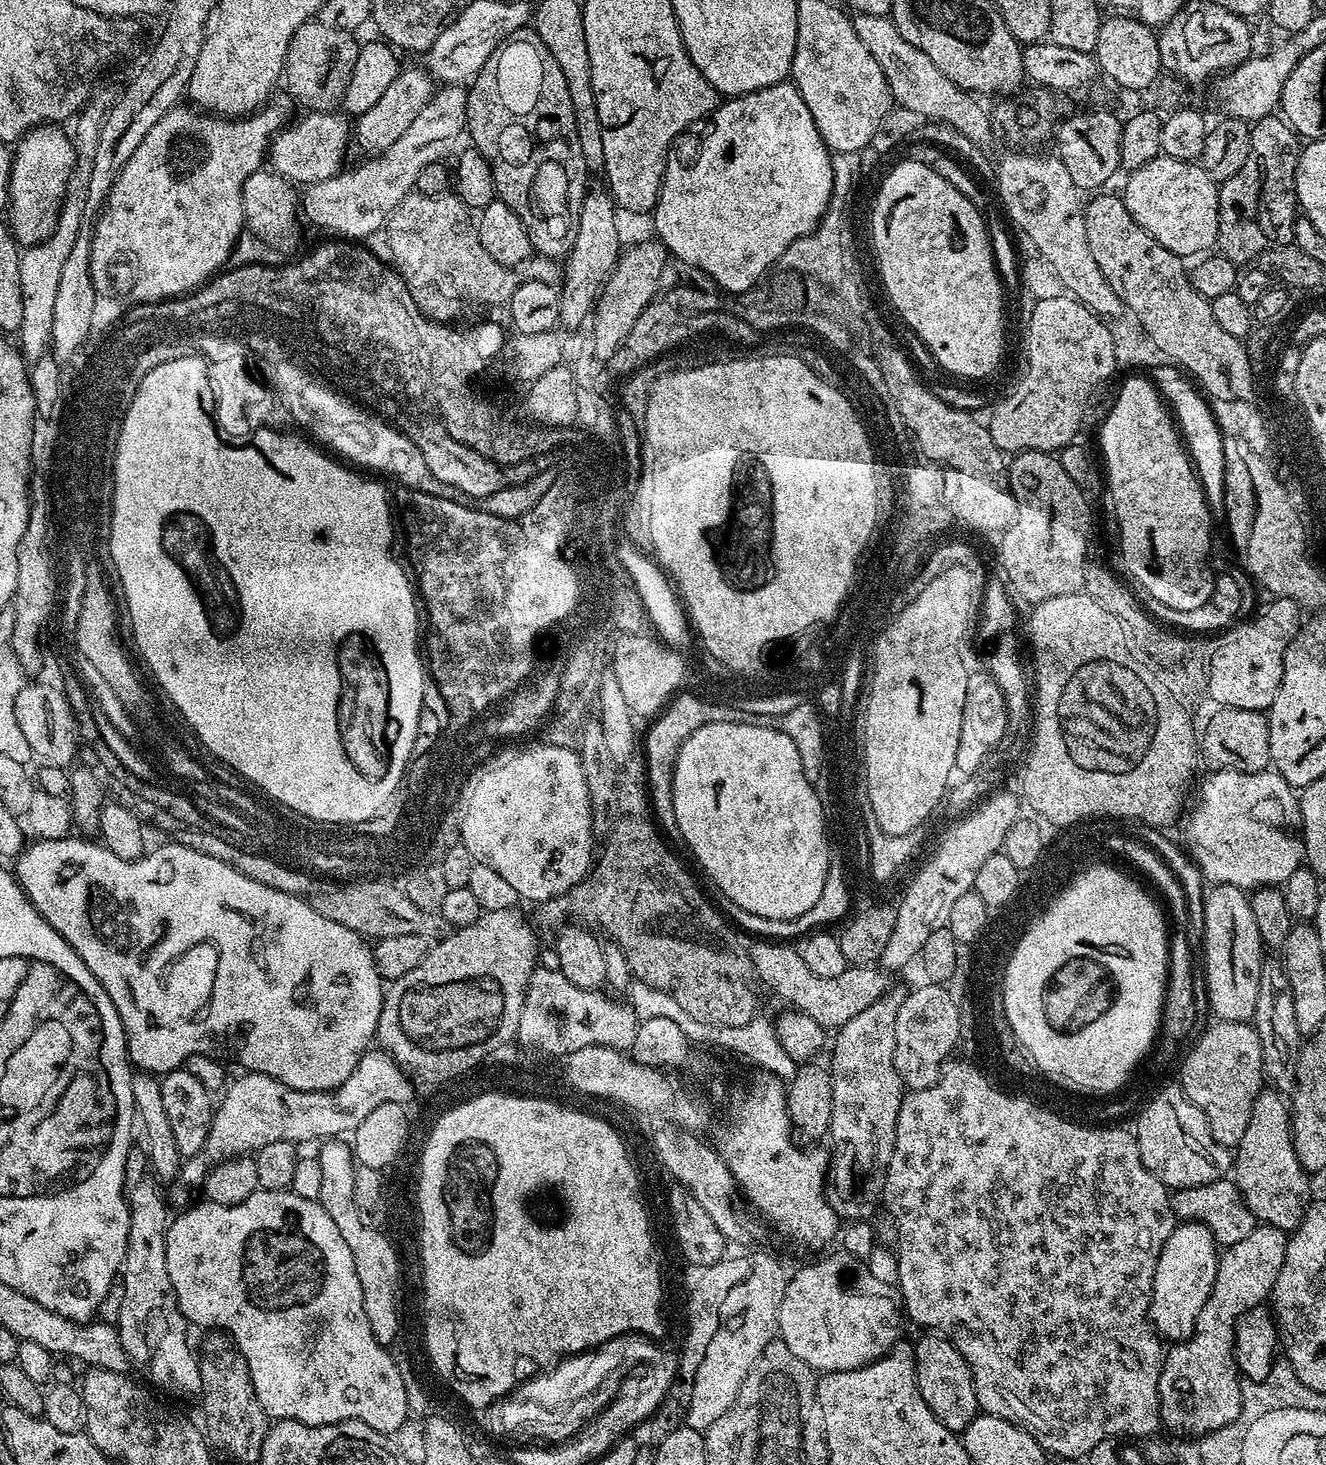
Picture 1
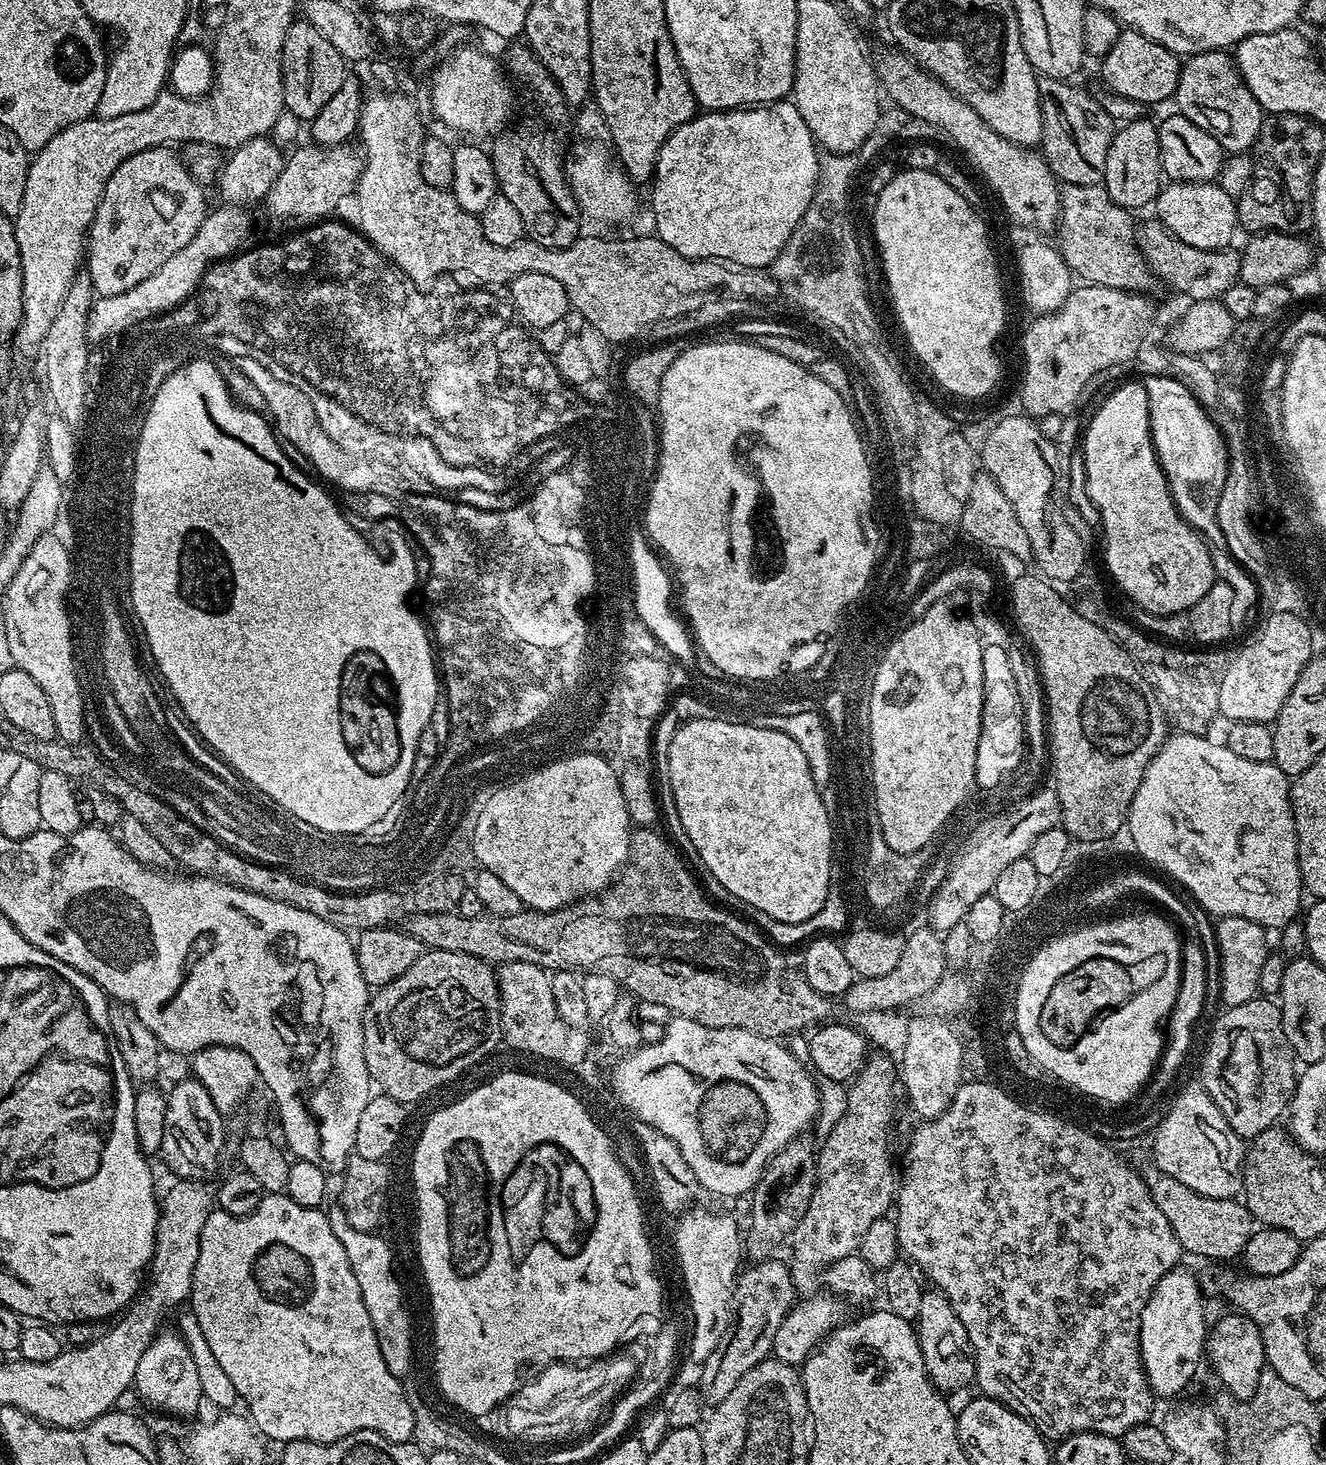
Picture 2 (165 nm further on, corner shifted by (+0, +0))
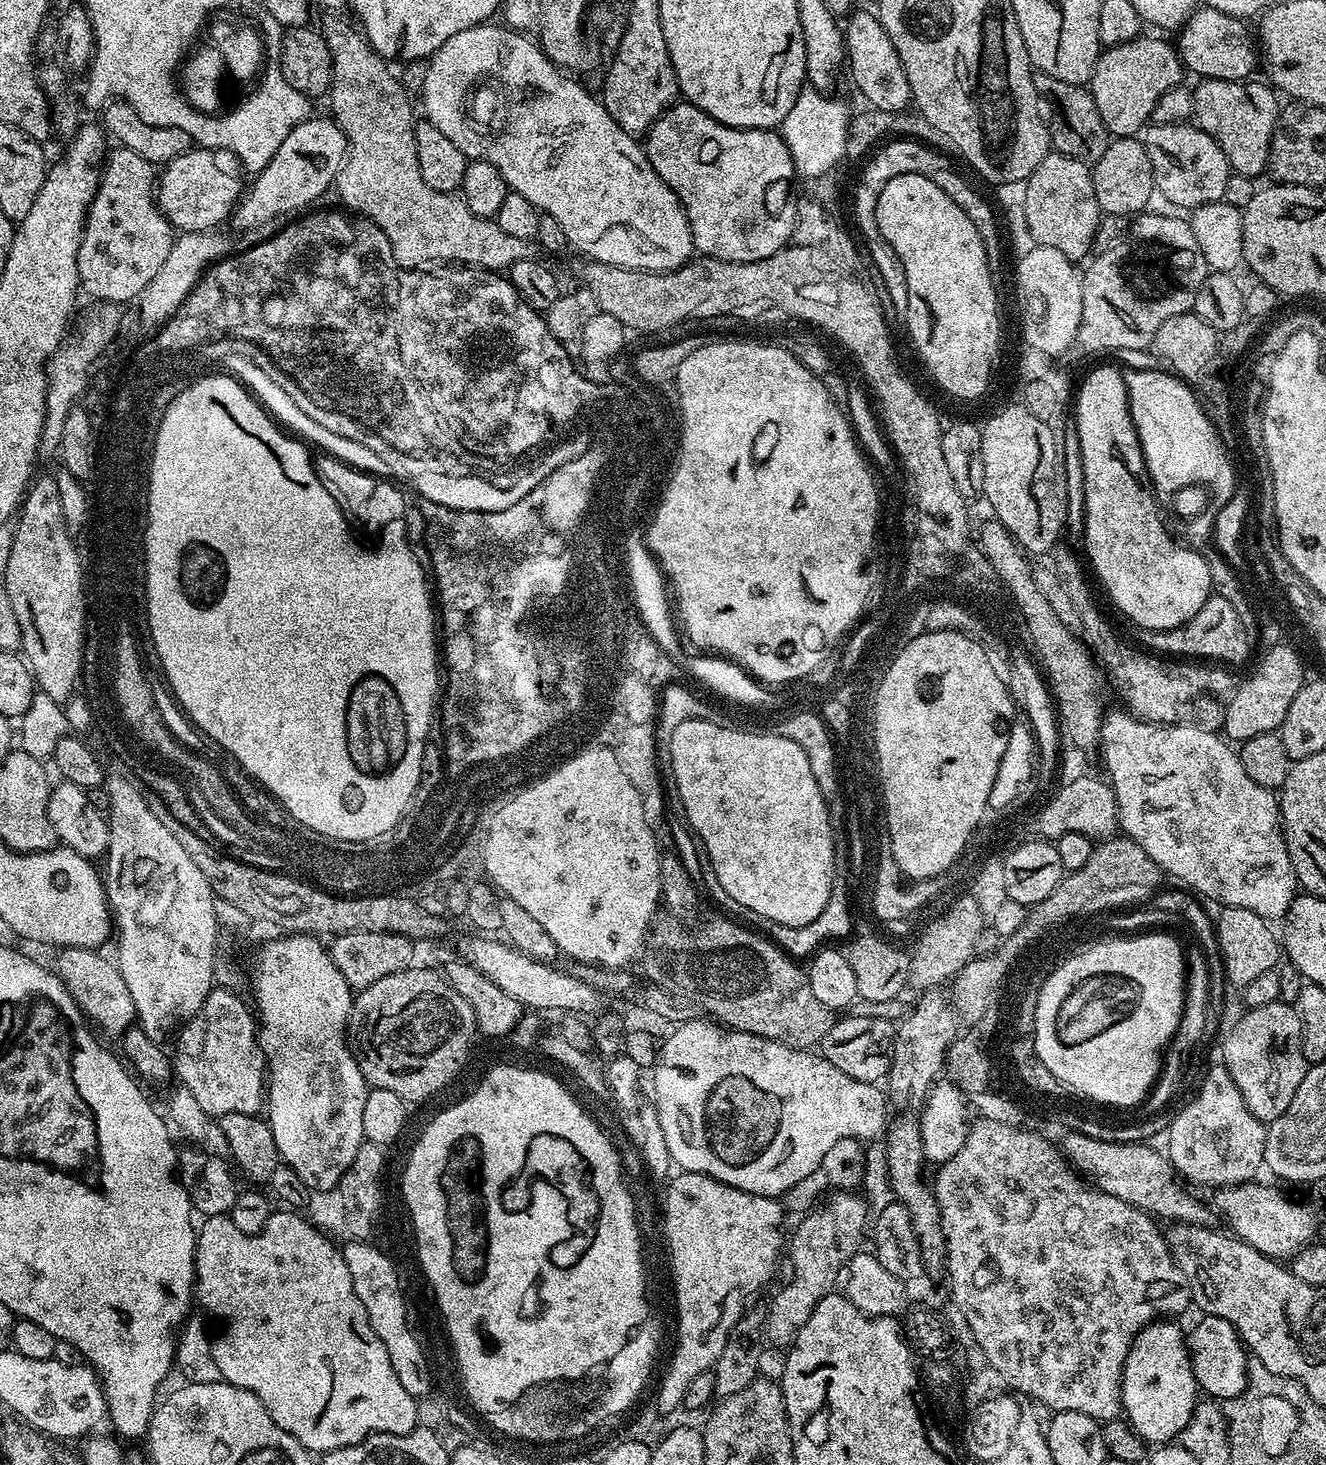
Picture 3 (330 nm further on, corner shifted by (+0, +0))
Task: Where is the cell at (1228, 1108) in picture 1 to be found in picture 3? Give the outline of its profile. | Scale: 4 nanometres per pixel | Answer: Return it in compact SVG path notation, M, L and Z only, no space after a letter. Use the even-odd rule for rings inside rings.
M1277 1002L1248 1008L1245 1016L1223 1037L1234 1086L1242 1094L1250 1114L1265 1122L1277 1120L1290 1106L1302 1078L1306 1078L1309 1062L1300 1048L1300 1015L1290 1004Z

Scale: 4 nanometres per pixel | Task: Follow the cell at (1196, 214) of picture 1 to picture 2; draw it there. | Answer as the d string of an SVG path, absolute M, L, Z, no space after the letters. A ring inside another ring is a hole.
M1177 180L1168 182L1161 187L1159 196L1154 201L1155 215L1159 221L1173 232L1182 242L1189 243L1190 246L1200 247L1202 250L1216 250L1229 247L1233 243L1232 235L1238 232L1238 221L1236 219L1236 200L1226 190L1222 190L1219 183L1209 182L1186 182Z

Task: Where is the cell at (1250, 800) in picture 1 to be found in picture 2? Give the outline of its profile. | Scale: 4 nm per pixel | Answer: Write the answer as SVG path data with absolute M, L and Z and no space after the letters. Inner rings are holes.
M1189 732L1169 735L1164 745L1158 750L1158 754L1154 754L1154 758L1146 766L1142 782L1130 802L1126 817L1126 833L1128 832L1129 838L1132 839L1137 854L1142 859L1149 860L1154 867L1161 868L1165 872L1163 873L1165 877L1173 876L1197 900L1196 904L1204 912L1216 918L1222 916L1246 918L1250 922L1261 924L1265 930L1279 930L1297 919L1296 911L1300 908L1300 896L1302 897L1290 778L1275 762L1250 762L1250 758L1242 758L1234 754L1234 750L1230 750L1227 743L1215 744L1214 741L1208 739L1207 735L1191 736Z

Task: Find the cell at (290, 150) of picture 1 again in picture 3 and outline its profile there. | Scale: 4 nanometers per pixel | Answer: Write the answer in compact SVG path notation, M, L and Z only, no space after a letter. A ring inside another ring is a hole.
M193 146L163 165L156 186L156 205L180 232L211 232L231 217L242 195L240 160L230 150Z

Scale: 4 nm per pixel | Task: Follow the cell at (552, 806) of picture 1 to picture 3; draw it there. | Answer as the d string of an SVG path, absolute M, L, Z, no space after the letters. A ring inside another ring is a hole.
M588 752L588 756L579 756L577 760L572 760L572 764L568 764L565 772L555 772L552 780L542 781L538 787L529 789L524 796L515 796L512 804L496 804L495 810L489 813L488 821L484 823L484 829L484 856L488 860L487 879L497 892L518 902L518 906L523 906L545 928L546 934L554 938L557 949L567 959L581 960L583 964L601 964L604 968L623 969L641 959L650 929L653 927L652 919L656 916L656 907L660 908L662 904L659 878L662 848L652 833L652 828L647 824L638 790L628 788L628 780L620 776L620 768L616 768L616 760L612 760L608 752Z

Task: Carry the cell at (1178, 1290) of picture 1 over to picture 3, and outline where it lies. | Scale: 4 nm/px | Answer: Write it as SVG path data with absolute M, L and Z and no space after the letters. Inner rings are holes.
M1161 1318L1152 1321L1138 1334L1138 1338L1134 1338L1134 1342L1130 1346L1128 1351L1128 1357L1124 1363L1124 1377L1120 1383L1120 1402L1122 1405L1123 1415L1126 1417L1128 1424L1131 1425L1133 1431L1137 1433L1144 1440L1144 1443L1148 1446L1159 1446L1172 1441L1175 1441L1187 1425L1192 1416L1192 1412L1195 1410L1198 1403L1198 1389L1196 1386L1196 1379L1194 1378L1194 1370L1192 1369L1192 1363L1188 1357L1188 1342L1186 1339L1185 1329L1180 1329L1176 1322L1173 1322L1168 1318Z

